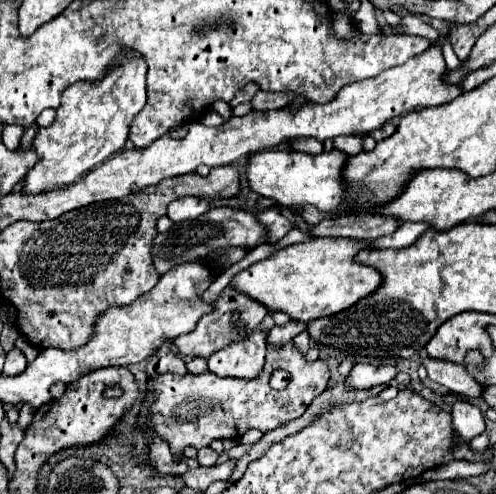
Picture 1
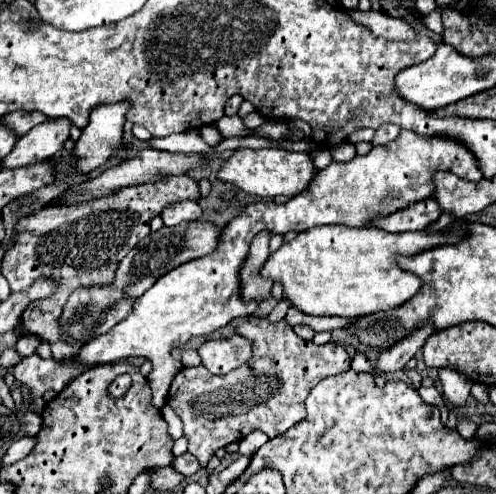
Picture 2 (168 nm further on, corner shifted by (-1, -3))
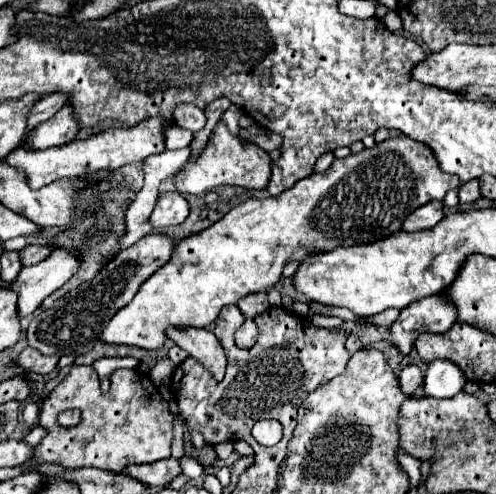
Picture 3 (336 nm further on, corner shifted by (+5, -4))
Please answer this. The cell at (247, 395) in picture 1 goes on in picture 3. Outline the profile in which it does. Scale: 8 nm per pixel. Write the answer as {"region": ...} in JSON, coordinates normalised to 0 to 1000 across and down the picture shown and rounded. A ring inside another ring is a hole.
{"region":[[[454,623],[433,656],[433,680],[450,688],[458,713],[458,757],[446,773],[433,773],[417,753],[405,749],[389,725],[377,725],[349,753],[345,794],[361,818],[369,846],[377,850],[381,879],[405,874],[413,895],[433,903],[450,895],[450,874],[474,870],[478,891],[494,891],[518,903],[518,931],[526,931],[526,964],[534,947],[542,955],[567,951],[567,931],[579,919],[579,895],[591,883],[599,858],[599,826],[631,789],[667,765],[683,761],[704,729],[696,709],[696,676],[675,668],[635,664],[575,623],[542,623],[514,640],[522,664],[522,688],[510,704],[486,709],[474,700],[474,668],[490,656],[490,636],[482,623]],[[526,846],[554,846],[571,858],[571,887],[550,907],[530,907],[506,883],[506,866]]]}

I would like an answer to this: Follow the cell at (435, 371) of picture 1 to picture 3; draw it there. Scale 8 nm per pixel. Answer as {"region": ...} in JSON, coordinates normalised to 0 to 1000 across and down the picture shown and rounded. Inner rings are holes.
{"region":[[[817,741],[804,757],[804,777],[808,777],[808,789],[817,789],[825,802],[837,794],[841,781],[853,777],[853,753],[845,749],[845,741]]]}

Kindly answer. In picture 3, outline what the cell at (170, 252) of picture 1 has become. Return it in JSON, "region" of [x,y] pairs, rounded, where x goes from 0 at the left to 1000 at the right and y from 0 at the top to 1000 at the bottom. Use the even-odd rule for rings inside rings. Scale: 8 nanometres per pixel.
{"region":[[[296,474],[268,498],[244,506],[183,571],[171,571],[159,583],[143,587],[139,595],[119,603],[99,628],[79,623],[67,636],[67,704],[95,721],[175,717],[200,692],[204,672],[232,640],[232,632],[256,619],[284,583],[284,575],[329,534],[341,530],[353,498],[357,486],[337,474]]]}

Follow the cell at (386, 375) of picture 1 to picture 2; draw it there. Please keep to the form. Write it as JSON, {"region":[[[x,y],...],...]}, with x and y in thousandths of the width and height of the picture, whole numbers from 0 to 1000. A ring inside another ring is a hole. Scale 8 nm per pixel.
{"region":[[[853,662],[853,670],[837,670],[837,678],[821,678],[821,686],[813,686],[813,694],[796,694],[796,702],[784,702],[780,711],[772,711],[764,719],[764,731],[756,739],[760,751],[772,755],[792,755],[817,743],[817,735],[837,723],[837,715],[853,702],[857,686],[877,674],[873,662]]]}

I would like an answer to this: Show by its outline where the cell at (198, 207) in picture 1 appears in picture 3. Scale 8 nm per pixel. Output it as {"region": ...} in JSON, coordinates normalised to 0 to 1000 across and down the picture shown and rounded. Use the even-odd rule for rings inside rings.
{"region":[[[329,389],[317,405],[300,449],[308,462],[337,462],[365,453],[381,437],[381,409],[361,389]]]}

